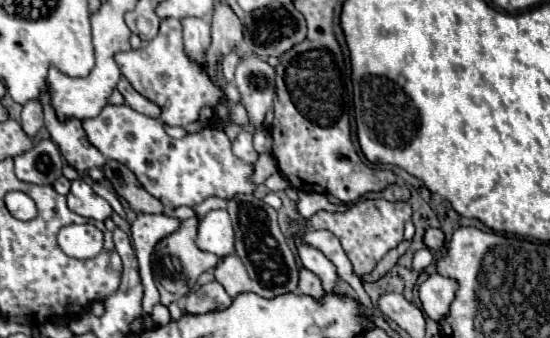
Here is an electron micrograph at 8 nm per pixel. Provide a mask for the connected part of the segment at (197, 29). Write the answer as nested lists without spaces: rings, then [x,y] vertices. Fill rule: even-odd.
[[[184,18],[184,50],[190,60],[204,66],[206,50],[210,46],[210,22],[206,18]]]

